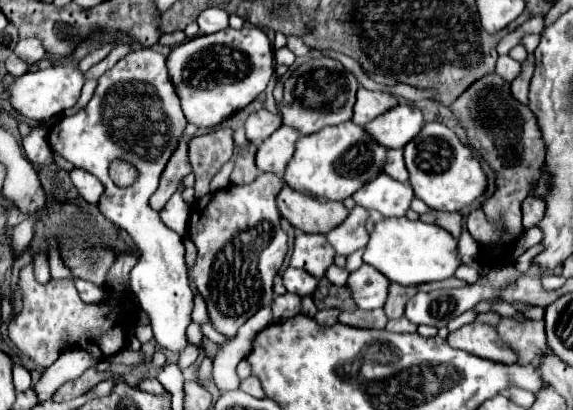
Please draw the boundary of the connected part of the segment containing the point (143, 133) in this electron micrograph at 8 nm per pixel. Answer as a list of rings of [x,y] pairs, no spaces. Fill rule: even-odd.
[[[137,47],[99,77],[95,93],[83,109],[71,117],[61,117],[47,133],[47,141],[55,153],[103,183],[105,191],[97,203],[99,211],[115,227],[125,229],[137,247],[137,265],[131,269],[131,291],[151,319],[155,341],[173,353],[183,351],[187,345],[185,329],[191,323],[193,289],[183,259],[183,237],[161,221],[159,213],[151,209],[149,197],[155,193],[159,175],[175,151],[171,135],[181,135],[185,125],[179,97],[167,75],[165,55],[155,49]],[[115,157],[139,169],[139,177],[131,187],[121,189],[111,181],[109,163]]]

